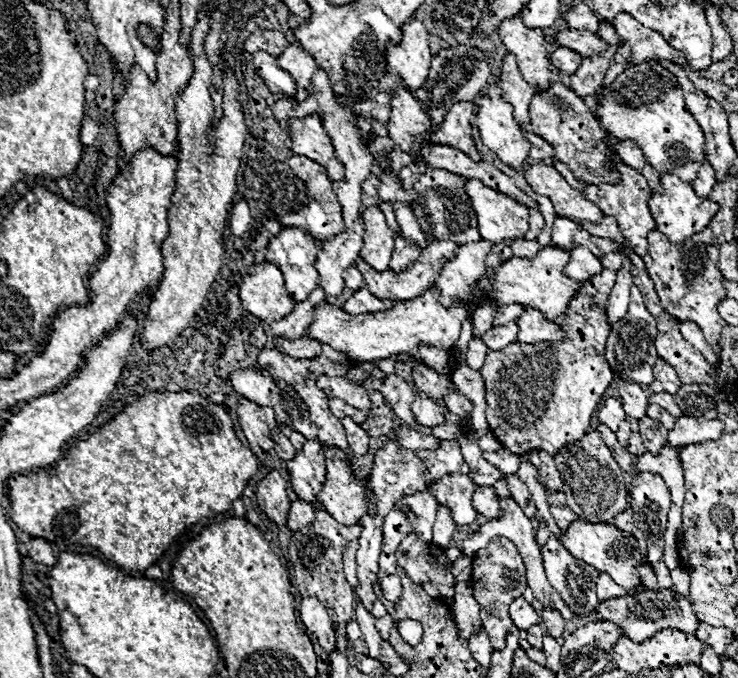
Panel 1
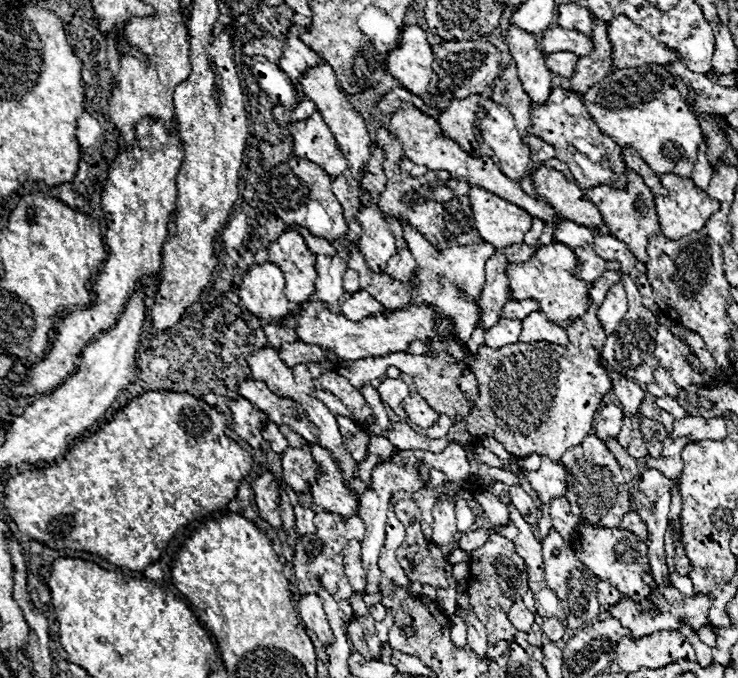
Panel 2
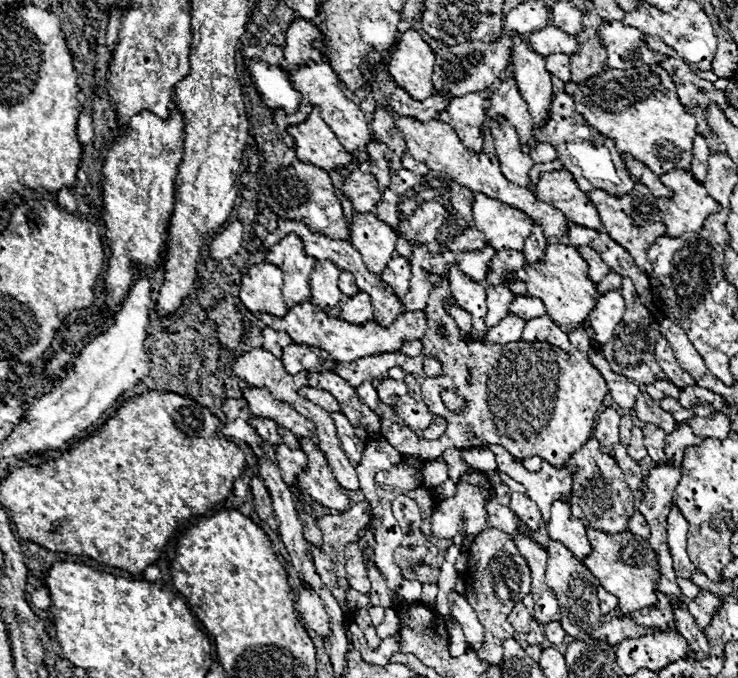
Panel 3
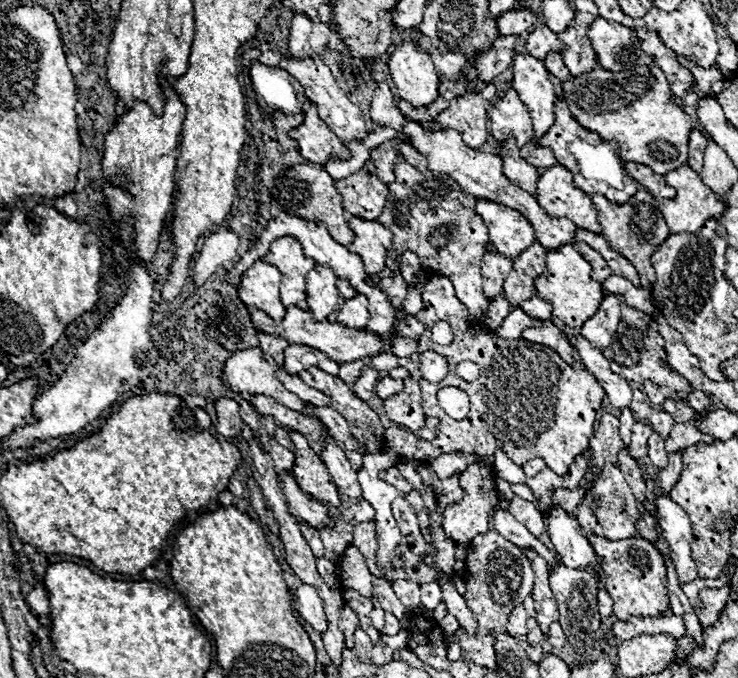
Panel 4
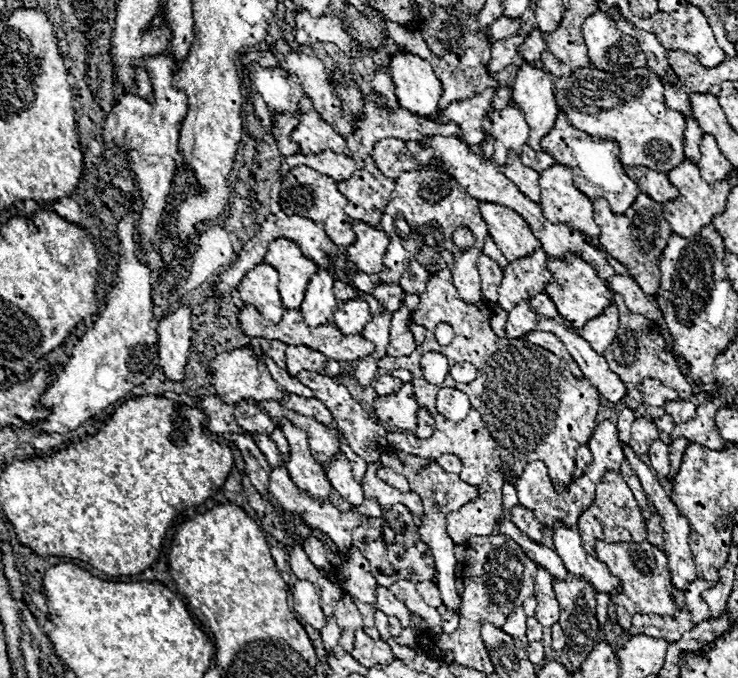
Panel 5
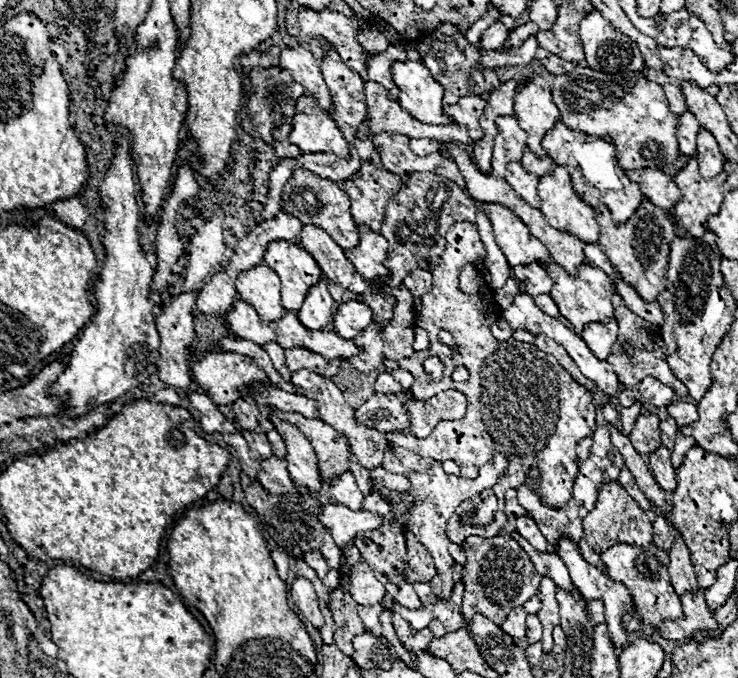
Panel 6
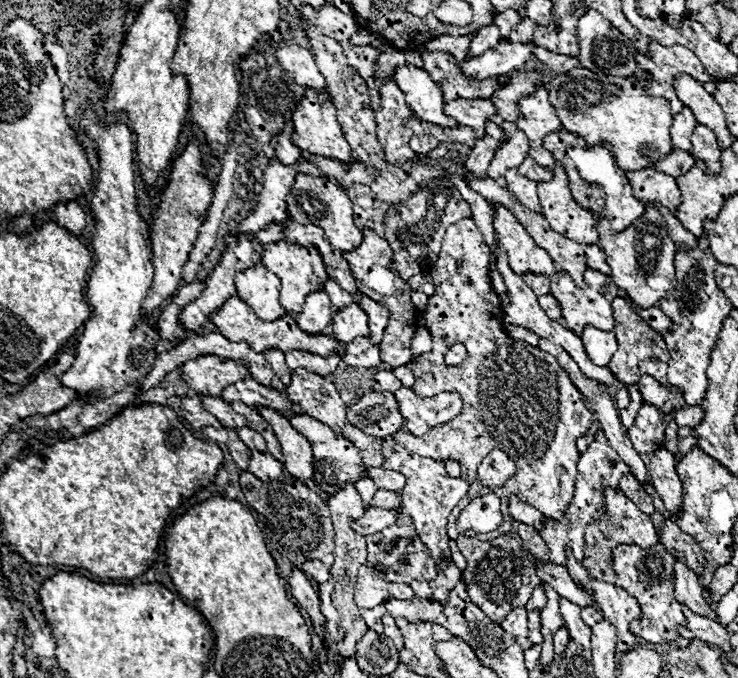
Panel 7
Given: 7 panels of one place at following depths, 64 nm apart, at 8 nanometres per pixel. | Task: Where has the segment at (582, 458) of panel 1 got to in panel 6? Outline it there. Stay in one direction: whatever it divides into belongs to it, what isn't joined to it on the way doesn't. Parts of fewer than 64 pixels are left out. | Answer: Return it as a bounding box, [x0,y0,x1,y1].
[584,482,652,552]

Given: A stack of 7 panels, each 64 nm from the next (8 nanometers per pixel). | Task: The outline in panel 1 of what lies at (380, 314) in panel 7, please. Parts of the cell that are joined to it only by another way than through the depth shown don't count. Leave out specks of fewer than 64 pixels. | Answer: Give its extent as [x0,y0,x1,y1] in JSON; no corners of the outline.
[390,236,420,272]

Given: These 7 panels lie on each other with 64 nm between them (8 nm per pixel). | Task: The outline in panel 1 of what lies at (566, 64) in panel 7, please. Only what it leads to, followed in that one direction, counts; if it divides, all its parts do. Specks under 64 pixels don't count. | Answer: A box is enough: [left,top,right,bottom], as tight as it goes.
[550,48,582,74]

